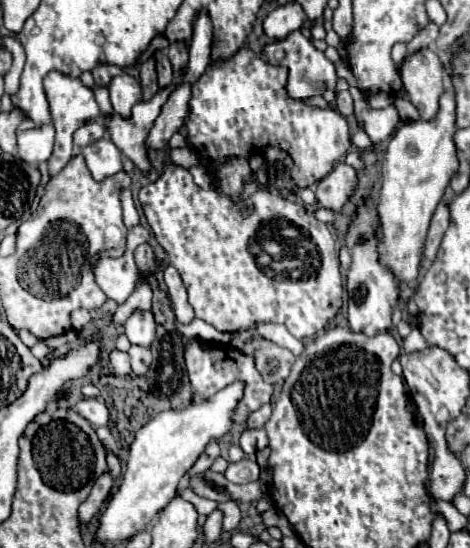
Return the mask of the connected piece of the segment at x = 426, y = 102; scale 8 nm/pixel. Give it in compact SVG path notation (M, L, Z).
M428 47L406 55L398 67L404 91L422 119L432 119L438 111L438 99L444 91L444 67Z

